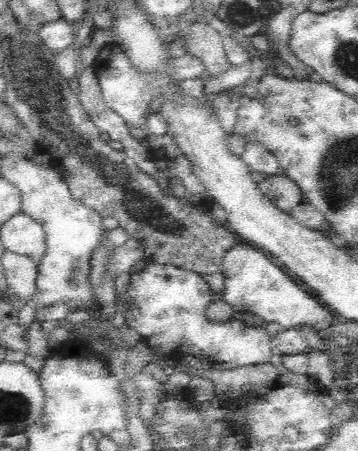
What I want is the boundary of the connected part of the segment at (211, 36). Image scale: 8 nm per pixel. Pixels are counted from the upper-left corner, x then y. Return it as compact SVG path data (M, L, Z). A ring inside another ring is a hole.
M191 23L181 35L186 51L202 60L207 77L224 73L232 67L224 49L223 36L209 23Z

